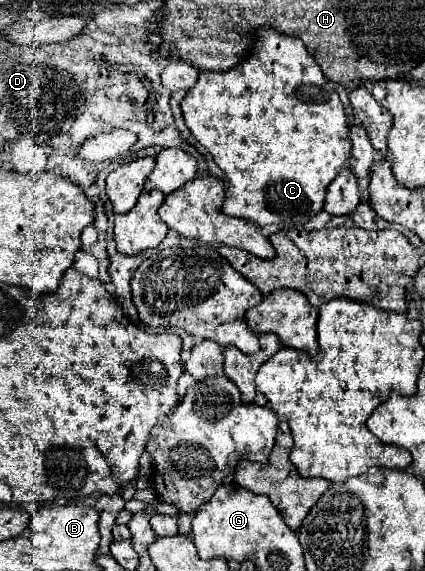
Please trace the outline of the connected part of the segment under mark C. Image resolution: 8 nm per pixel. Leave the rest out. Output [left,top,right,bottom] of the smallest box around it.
[181,26,351,228]

